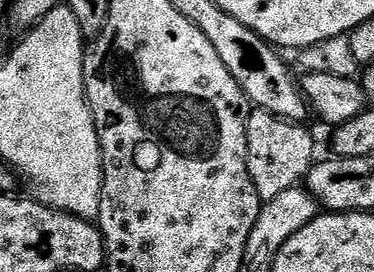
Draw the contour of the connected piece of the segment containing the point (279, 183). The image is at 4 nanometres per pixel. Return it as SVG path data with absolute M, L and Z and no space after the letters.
M254 109L246 117L247 168L255 184L255 192L261 198L262 203L275 200L275 196L304 183L315 161L313 138L304 130L305 128L304 125L296 122L276 118L274 114L266 110Z

